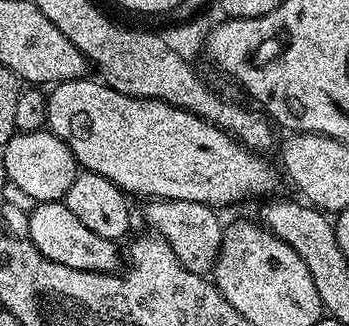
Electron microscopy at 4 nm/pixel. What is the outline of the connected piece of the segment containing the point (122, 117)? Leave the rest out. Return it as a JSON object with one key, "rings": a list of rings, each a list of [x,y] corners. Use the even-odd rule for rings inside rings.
{"rings":[[[83,78],[81,80],[63,80],[61,84],[53,85],[49,89],[46,97],[46,105],[48,106],[48,114],[46,115],[46,128],[56,134],[56,138],[60,138],[72,150],[75,160],[87,172],[95,172],[101,176],[108,177],[117,188],[123,192],[134,196],[146,196],[145,198],[153,198],[157,200],[183,200],[184,202],[198,202],[209,204],[211,206],[219,206],[218,204],[238,204],[241,200],[254,200],[257,196],[262,196],[265,192],[274,192],[278,188],[278,176],[280,172],[277,167],[274,168],[266,161],[265,155],[259,154],[253,148],[247,148],[246,145],[234,139],[233,136],[227,134],[224,130],[220,130],[215,124],[209,124],[204,118],[200,118],[196,114],[192,114],[183,108],[172,106],[163,100],[141,100],[135,96],[128,94],[120,94],[116,90],[112,90],[107,84],[99,82],[97,79]]]}

